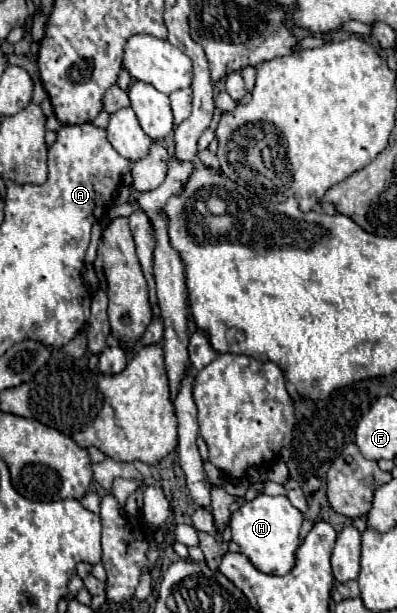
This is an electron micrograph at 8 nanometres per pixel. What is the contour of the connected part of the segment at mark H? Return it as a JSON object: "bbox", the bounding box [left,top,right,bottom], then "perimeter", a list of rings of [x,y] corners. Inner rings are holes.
{"bbox":[232,493,302,575],"perimeter":[[[260,493],[256,499],[244,503],[238,511],[232,513],[232,541],[240,547],[240,553],[246,555],[258,571],[270,575],[286,575],[294,567],[294,551],[300,545],[298,531],[302,521],[302,513],[284,495],[270,497]]]}

